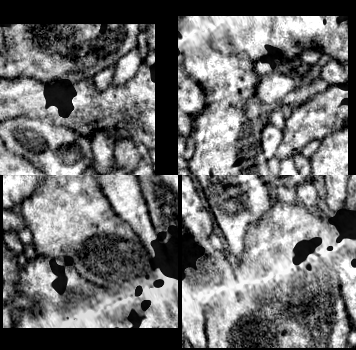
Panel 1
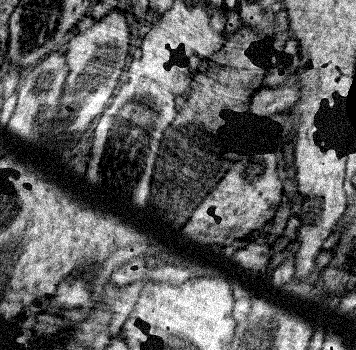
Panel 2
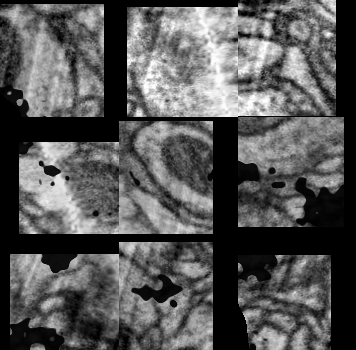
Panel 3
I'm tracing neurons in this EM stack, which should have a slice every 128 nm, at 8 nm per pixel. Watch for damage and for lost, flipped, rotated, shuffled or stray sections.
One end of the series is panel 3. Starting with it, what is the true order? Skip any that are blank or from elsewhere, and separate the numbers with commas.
3, 2, 1

